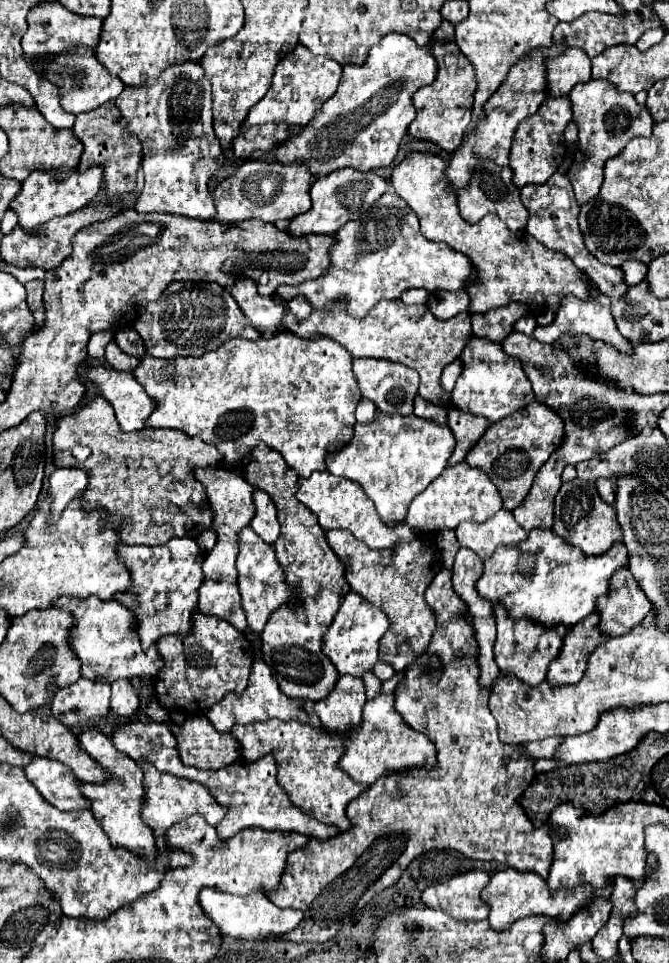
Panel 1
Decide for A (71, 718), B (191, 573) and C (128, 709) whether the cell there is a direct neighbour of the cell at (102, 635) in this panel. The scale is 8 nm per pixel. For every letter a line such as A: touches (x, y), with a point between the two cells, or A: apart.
A: touches (95, 680)
B: touches (134, 625)
C: touches (119, 678)

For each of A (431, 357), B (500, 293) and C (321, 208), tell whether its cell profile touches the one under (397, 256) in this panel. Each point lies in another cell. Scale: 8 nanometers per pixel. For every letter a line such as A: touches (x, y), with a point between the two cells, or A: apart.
A: touches (369, 312)
B: touches (435, 240)
C: touches (364, 213)

